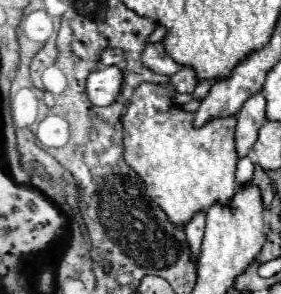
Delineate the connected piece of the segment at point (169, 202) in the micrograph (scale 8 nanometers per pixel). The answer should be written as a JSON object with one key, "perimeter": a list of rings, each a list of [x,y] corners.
{"perimeter":[[[142,83],[134,91],[122,119],[124,161],[144,181],[150,199],[168,215],[168,221],[184,227],[192,215],[208,211],[214,203],[228,205],[236,193],[236,119],[214,119],[196,129],[192,125],[192,113],[172,107],[172,93],[174,89],[170,85],[152,83]]]}

